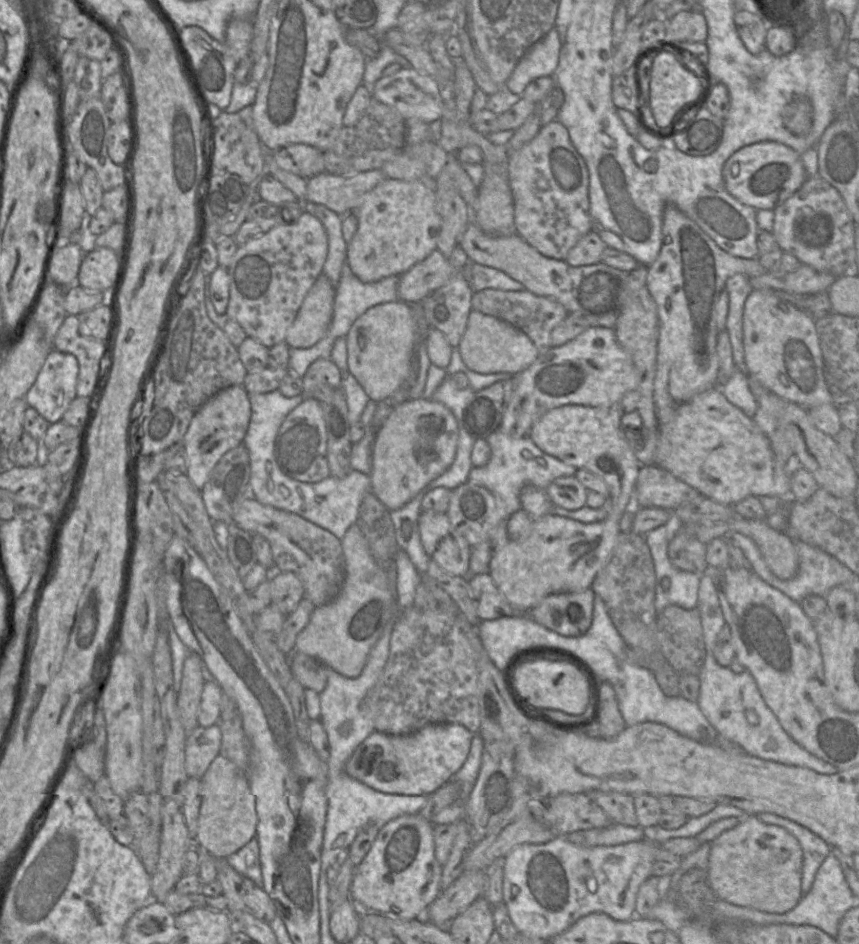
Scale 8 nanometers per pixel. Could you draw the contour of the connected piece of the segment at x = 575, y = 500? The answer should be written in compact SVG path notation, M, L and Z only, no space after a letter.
M576 476L556 478L546 491L555 506L567 510L578 510L586 505L587 489Z

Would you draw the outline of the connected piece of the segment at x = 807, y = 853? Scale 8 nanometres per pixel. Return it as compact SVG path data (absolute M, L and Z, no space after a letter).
M768 812L756 816L764 823L785 828L800 843L803 852L801 897L805 896L812 887L820 865L831 853L831 846L808 828L788 818Z

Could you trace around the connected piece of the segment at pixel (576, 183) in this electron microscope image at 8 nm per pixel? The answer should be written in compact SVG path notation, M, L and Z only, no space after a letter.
M553 120L547 125L542 126L537 135L523 147L515 152L509 153L508 179L514 199L516 233L545 257L564 260L569 250L573 248L583 236L592 230L589 202L589 171L583 157L573 145L568 129L558 120Z

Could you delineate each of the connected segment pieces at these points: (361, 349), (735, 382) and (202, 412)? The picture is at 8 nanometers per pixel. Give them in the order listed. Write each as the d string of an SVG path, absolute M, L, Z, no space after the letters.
M397 301L368 309L351 326L346 344L350 373L371 401L384 400L406 382L416 356L418 326L411 305Z
M737 368L721 390L731 404L739 408L747 417L753 418L758 404L750 391L748 374L743 368Z
M243 385L219 391L196 412L185 434L183 448L187 457L186 475L198 490L202 490L223 455L243 443L250 419L251 403Z

